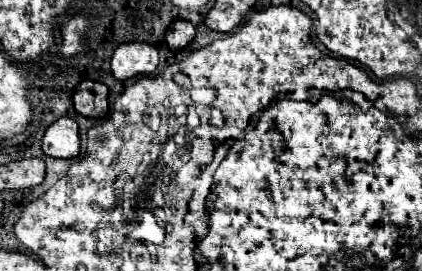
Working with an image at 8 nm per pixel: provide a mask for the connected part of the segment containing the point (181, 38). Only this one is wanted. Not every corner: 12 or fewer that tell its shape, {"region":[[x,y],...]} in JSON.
{"region":[[174,20],[166,30],[166,44],[180,50],[194,40],[188,20]]}

